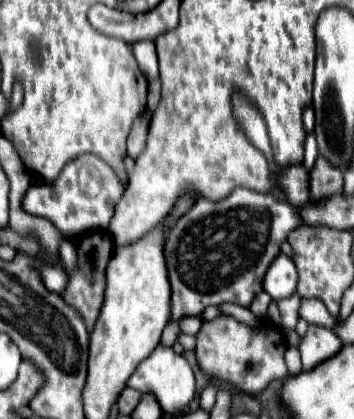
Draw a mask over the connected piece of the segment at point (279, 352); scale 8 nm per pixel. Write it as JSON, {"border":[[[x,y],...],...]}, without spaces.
{"border":[[[220,316],[212,322],[204,322],[198,332],[196,358],[200,368],[214,378],[232,384],[240,394],[258,396],[272,380],[282,380],[288,370],[284,362],[286,338],[284,332],[266,324],[260,330],[248,328],[232,316]]]}

